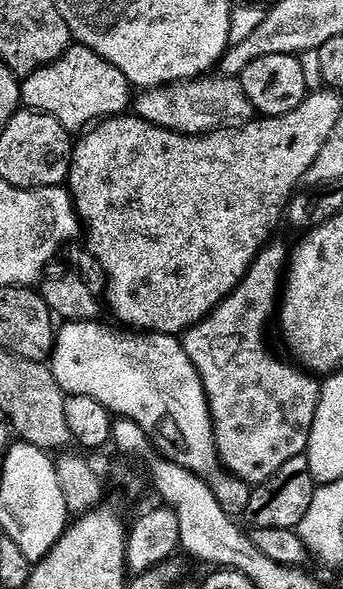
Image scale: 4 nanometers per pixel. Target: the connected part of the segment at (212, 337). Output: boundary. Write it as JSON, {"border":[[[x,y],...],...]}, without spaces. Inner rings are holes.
{"border":[[[267,243],[252,261],[240,283],[201,322],[187,328],[184,333],[186,353],[198,368],[210,403],[214,441],[221,467],[251,486],[263,484],[269,476],[276,474],[276,470],[280,470],[280,466],[284,466],[284,462],[292,462],[292,458],[305,453],[322,393],[317,375],[289,359],[281,360],[266,341],[266,331],[270,328],[270,319],[273,316],[275,319],[284,273],[288,268],[288,248],[274,243]]]}

